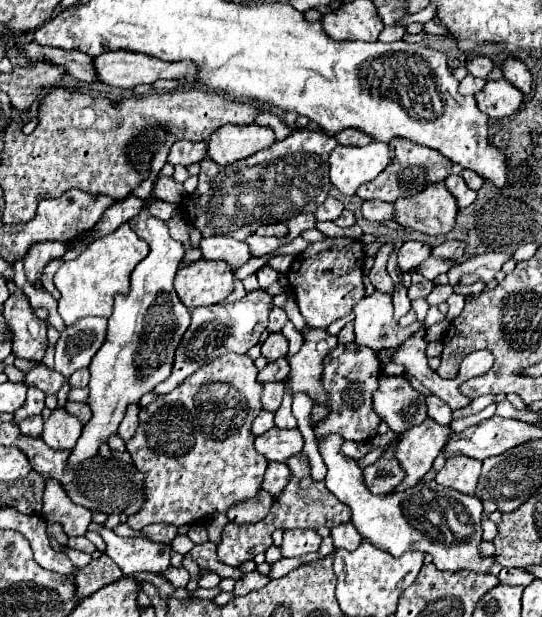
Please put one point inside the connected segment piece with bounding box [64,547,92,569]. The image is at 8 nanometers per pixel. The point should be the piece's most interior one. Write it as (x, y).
(80, 559)

